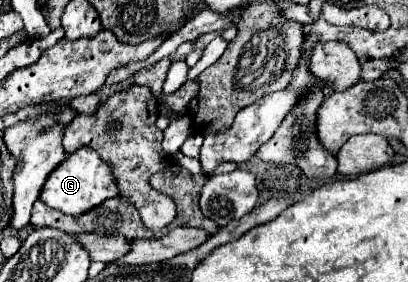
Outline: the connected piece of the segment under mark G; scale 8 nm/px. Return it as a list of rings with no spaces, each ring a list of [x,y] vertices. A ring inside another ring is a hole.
[[[82,146],[76,152],[66,154],[66,158],[54,168],[54,172],[50,172],[40,192],[40,200],[46,206],[60,210],[64,214],[70,214],[70,216],[84,214],[112,196],[118,196],[118,188],[110,174],[110,168],[106,162],[100,160],[100,156],[90,146]]]

